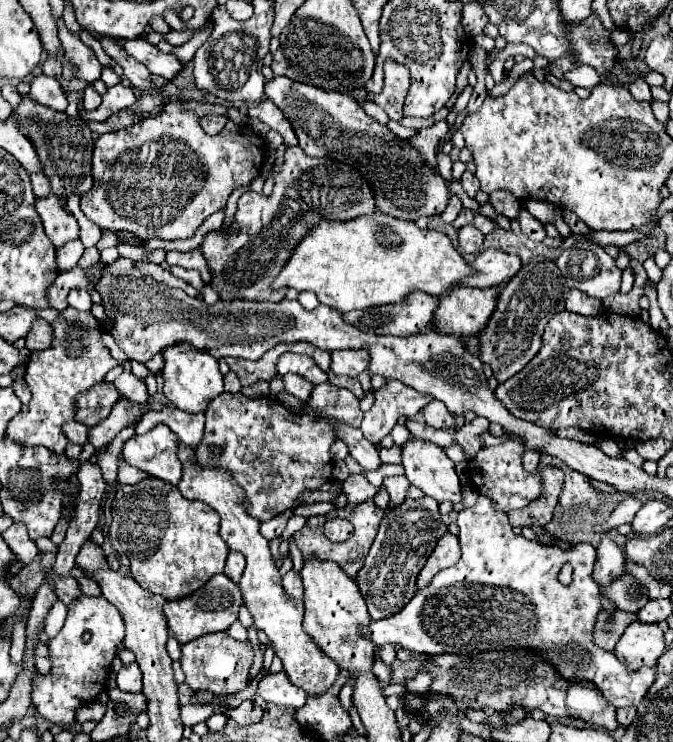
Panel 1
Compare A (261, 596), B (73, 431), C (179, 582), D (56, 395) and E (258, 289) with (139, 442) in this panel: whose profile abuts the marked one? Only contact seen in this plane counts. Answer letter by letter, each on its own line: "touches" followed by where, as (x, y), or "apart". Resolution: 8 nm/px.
A: touches (180, 462)
B: apart
C: touches (163, 479)
D: apart
E: apart

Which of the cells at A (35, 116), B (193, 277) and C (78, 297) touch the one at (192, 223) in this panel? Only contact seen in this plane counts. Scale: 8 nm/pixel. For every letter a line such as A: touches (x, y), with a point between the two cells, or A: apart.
A: touches (90, 170)
B: apart
C: apart

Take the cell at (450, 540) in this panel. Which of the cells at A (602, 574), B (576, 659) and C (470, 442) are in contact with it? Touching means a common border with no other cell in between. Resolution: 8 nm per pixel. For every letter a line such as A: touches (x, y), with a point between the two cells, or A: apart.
A: apart
B: touches (446, 567)
C: apart

